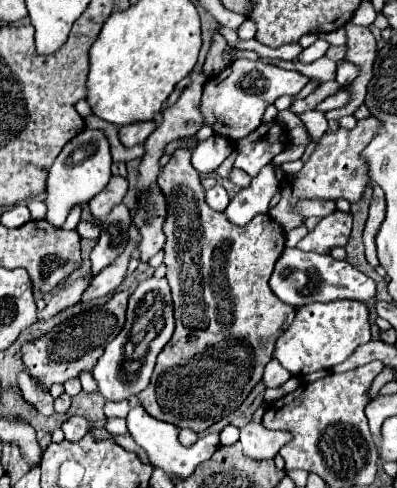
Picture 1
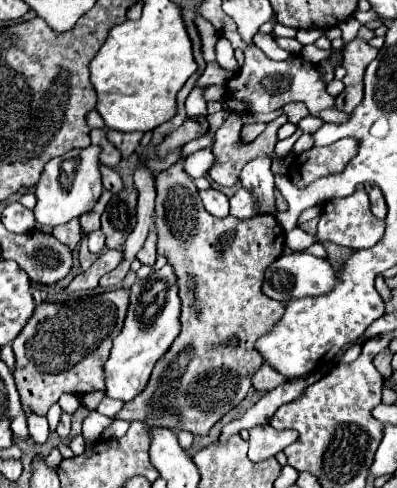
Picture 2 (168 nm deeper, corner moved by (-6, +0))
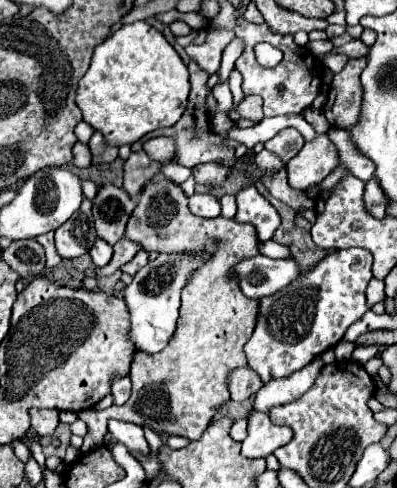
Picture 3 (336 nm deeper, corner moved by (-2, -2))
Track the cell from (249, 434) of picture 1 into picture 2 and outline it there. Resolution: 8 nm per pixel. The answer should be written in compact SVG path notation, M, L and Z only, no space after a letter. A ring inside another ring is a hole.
M256 426L250 430L250 448L248 458L252 462L262 462L266 458L276 456L286 446L296 442L296 430L276 430L272 426Z

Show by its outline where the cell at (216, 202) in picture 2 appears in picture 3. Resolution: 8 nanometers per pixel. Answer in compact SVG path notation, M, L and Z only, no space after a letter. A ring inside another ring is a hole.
M192 194L188 198L190 212L200 218L216 218L220 216L220 202L212 194Z

